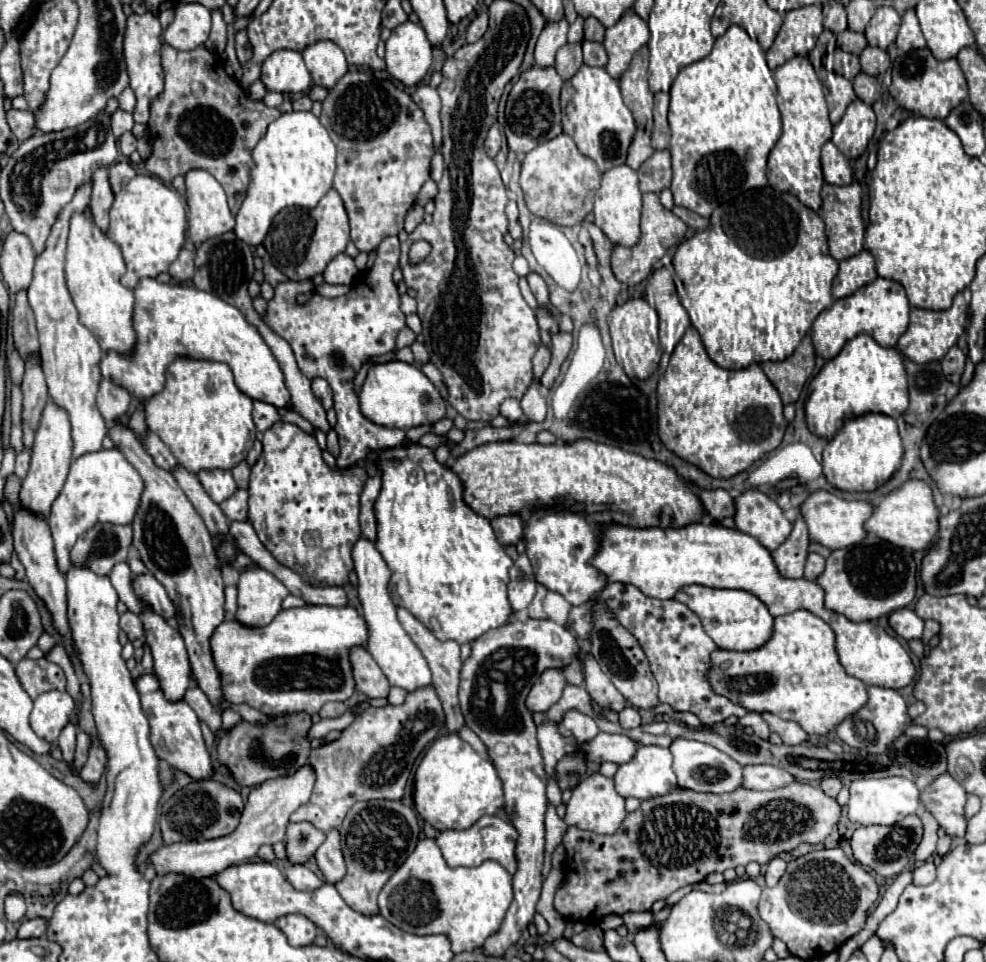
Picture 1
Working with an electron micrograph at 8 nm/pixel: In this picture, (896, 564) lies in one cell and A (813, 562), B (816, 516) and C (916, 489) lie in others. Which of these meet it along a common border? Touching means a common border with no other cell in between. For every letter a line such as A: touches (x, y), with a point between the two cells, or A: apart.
A: touches (823, 569)
B: touches (851, 545)
C: touches (890, 542)

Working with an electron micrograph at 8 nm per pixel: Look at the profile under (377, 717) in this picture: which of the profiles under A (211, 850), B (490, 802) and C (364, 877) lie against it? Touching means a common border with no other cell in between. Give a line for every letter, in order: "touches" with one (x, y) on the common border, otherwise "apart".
A: touches (311, 792)
B: touches (421, 755)
C: touches (367, 800)

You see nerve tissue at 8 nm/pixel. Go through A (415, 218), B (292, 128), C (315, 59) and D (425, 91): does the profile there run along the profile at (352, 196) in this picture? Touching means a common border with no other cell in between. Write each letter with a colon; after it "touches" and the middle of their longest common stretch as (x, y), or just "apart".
A: touches (405, 216)
B: touches (336, 166)
C: touches (339, 79)
D: touches (425, 119)

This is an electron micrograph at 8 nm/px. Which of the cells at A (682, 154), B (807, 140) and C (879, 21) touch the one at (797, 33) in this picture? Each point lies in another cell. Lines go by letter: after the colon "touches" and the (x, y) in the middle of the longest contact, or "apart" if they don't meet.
A: touches (767, 63)
B: touches (789, 59)
C: apart

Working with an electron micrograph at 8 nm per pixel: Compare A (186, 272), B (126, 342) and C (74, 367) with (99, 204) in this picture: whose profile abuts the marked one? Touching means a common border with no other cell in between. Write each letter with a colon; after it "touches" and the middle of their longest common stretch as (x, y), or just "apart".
A: apart
B: touches (96, 224)
C: touches (90, 194)

